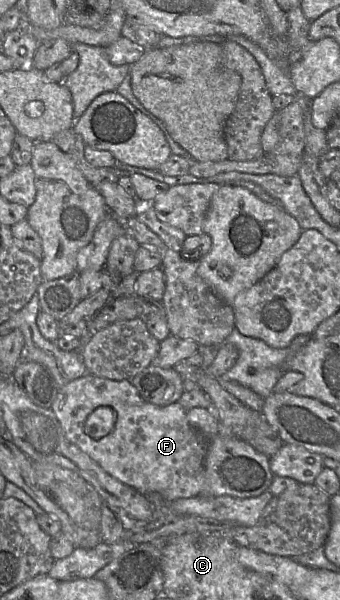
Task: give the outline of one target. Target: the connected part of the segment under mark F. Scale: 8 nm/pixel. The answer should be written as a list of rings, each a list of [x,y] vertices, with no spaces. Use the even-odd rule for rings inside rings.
[[[87,373],[61,387],[50,409],[60,423],[65,438],[123,484],[144,495],[158,493],[169,503],[201,494],[208,439],[189,424],[187,411],[179,402],[157,406],[145,401],[129,380],[116,381]],[[102,406],[111,407],[116,412],[115,425],[105,437],[93,439],[85,433],[85,421],[95,409]]]

